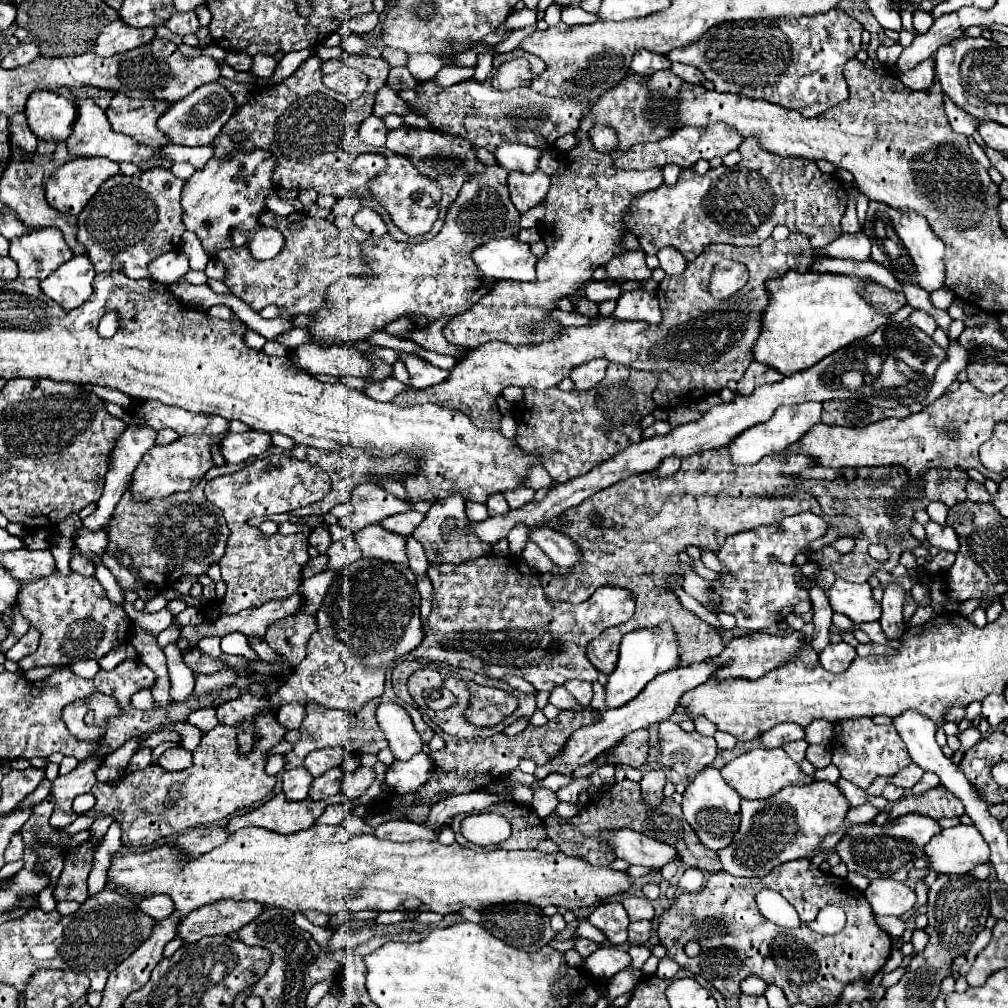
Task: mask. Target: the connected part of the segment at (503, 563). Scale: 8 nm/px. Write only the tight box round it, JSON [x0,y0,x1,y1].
[411,556,635,692]

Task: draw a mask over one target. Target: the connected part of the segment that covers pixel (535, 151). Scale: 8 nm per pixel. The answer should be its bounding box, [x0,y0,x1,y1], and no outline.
[495,142,543,174]

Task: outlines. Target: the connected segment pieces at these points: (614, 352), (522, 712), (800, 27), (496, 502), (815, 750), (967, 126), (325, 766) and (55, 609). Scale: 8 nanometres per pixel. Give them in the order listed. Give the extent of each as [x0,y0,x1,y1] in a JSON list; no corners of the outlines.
[[391,234,817,430],[507,694,535,724],[667,10,863,118],[487,494,509,516],[805,744,831,768],[944,95,978,136],[305,748,345,776],[17,574,131,672]]

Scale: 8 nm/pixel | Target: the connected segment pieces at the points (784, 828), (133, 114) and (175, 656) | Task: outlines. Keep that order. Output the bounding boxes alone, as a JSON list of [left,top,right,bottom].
[[717,782,849,878],[105,94,169,148],[163,642,195,700]]

